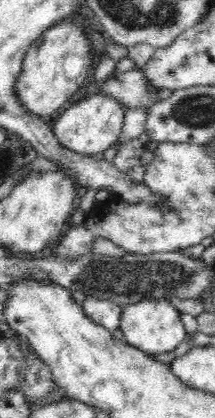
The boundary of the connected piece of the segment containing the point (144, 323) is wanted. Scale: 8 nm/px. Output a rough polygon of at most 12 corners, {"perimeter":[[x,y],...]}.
{"perimeter":[[165,299],[123,308],[125,342],[149,355],[172,352],[186,338]]}

